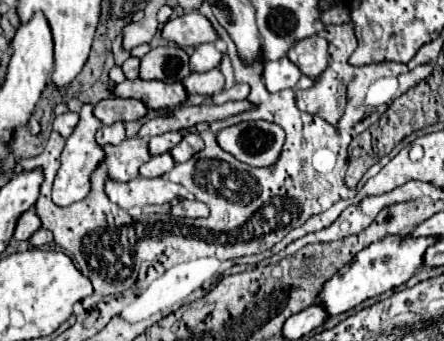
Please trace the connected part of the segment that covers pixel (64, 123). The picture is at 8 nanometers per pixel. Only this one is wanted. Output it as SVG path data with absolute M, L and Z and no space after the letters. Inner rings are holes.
M67 111L67 113L59 115L59 117L55 117L55 121L53 121L53 131L61 133L63 137L69 137L69 135L73 133L73 129L77 127L77 123L79 123L79 115Z

